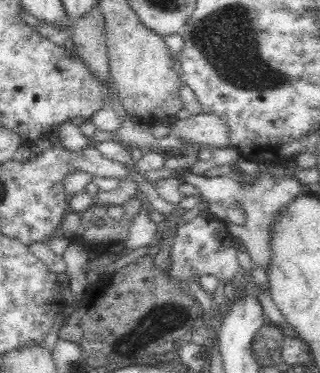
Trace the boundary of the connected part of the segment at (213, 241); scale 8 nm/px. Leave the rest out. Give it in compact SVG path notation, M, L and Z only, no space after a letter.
M203 211L187 224L177 224L177 236L174 238L170 249L171 265L168 271L163 272L173 278L181 289L179 282L188 281L189 277L197 274L197 278L208 274L220 280L219 284L226 284L227 280L233 280L241 267L237 259L237 250L234 247L234 238L227 229L226 222L219 221L211 214Z

